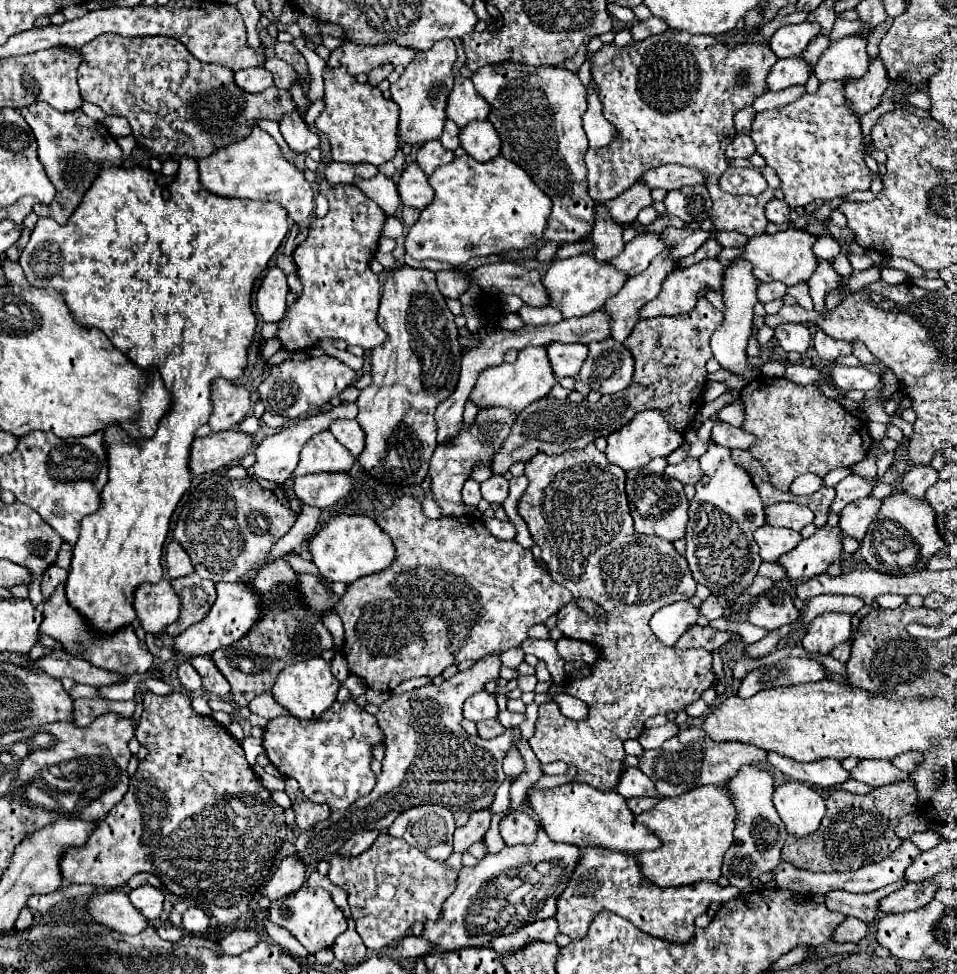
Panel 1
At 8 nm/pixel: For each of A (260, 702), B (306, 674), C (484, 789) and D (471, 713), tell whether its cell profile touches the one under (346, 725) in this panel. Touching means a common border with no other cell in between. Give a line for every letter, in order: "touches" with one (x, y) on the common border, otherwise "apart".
A: touches (278, 716)
B: touches (311, 718)
C: touches (357, 798)
D: apart

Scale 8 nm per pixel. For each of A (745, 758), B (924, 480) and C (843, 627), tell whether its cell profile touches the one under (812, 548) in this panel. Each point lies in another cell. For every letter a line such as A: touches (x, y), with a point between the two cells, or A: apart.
A: apart
B: apart
C: apart

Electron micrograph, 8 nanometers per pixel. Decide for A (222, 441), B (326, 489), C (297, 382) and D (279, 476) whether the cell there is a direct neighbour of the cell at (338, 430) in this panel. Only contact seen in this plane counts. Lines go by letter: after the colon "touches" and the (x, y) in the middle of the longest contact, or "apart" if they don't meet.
A: apart
B: apart
C: apart
D: touches (340, 418)

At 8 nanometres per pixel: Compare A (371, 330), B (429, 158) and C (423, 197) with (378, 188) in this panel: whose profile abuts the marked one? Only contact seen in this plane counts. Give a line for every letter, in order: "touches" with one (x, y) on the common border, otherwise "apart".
A: touches (370, 198)
B: apart
C: touches (399, 194)

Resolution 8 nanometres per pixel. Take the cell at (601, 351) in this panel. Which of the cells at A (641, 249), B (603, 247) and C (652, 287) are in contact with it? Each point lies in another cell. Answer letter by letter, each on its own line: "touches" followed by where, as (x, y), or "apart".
A: apart
B: apart
C: touches (616, 340)

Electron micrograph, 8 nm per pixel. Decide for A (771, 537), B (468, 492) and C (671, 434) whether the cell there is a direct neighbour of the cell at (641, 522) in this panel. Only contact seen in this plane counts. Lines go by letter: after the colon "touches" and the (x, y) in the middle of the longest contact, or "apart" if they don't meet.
A: apart
B: apart
C: touches (646, 464)

